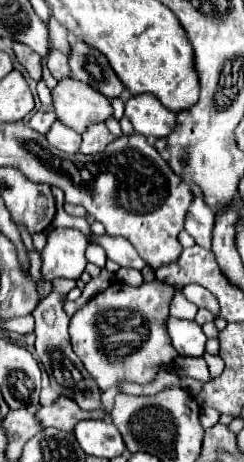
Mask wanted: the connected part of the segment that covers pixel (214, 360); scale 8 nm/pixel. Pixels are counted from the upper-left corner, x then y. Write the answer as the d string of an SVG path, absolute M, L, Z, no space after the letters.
M205 352L205 356L203 356L203 358L205 358L205 360L207 360L207 364L209 364L209 372L211 372L211 376L213 376L213 378L221 376L221 372L223 372L223 368L225 368L223 360L221 360L219 356L209 356L207 352Z

